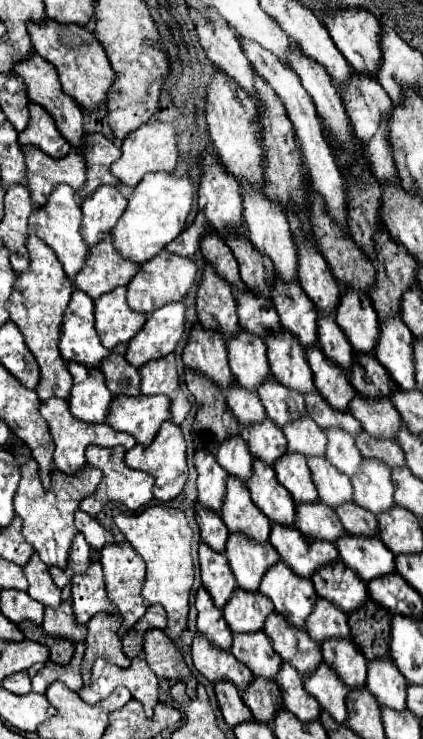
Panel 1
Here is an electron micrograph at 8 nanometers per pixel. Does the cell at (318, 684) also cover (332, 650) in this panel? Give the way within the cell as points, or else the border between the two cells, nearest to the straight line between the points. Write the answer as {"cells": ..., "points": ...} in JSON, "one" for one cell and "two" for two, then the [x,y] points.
{"cells":"two","points":[[322,660],[330,668],[333,668],[334,672],[338,673],[346,688],[350,688],[351,691]]}

